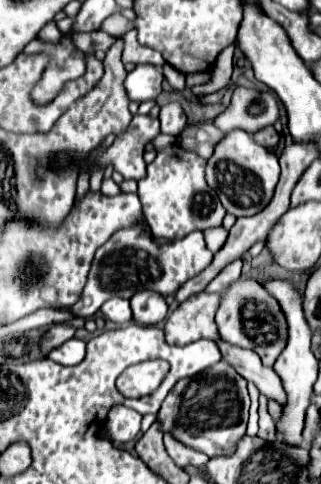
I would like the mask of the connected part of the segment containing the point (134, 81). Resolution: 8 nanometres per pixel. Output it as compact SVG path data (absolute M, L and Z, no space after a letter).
M142 64L136 66L128 76L126 76L126 90L128 90L128 98L136 100L136 102L144 102L144 100L156 100L156 96L162 92L162 80L164 74L150 66L150 64Z

